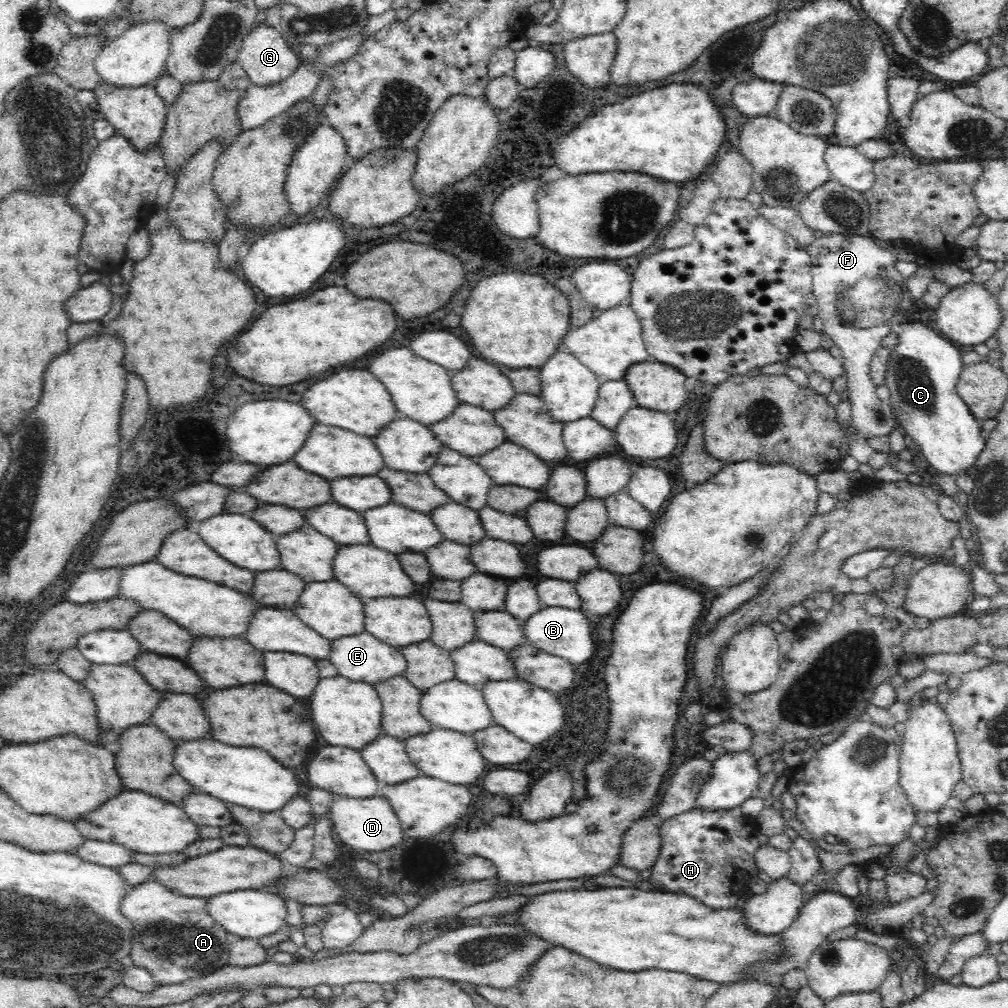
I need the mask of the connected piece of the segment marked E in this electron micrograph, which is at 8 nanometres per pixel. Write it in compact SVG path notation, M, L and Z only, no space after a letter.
M366 631L331 640L329 641L329 647L329 659L337 668L337 674L345 676L348 680L364 681L373 685L378 681L401 675L406 668L406 661L396 647L378 640Z

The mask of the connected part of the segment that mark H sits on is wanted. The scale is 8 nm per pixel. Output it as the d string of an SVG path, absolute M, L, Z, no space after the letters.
M740 807L734 808L733 810L717 812L698 811L698 809L692 808L692 810L689 812L676 816L670 821L664 823L658 828L658 832L659 839L661 840L661 844L659 846L659 855L650 868L652 870L652 874L650 874L649 877L650 886L652 886L652 888L656 888L656 891L694 897L702 904L705 904L708 908L711 908L711 910L740 910L740 905L750 896L754 896L753 893L749 895L751 889L750 886L752 886L752 882L750 881L758 880L758 870L756 870L756 863L753 856L761 846L758 844L758 840L756 839L756 833L758 832L757 821L754 817L748 817L744 815L741 812Z

